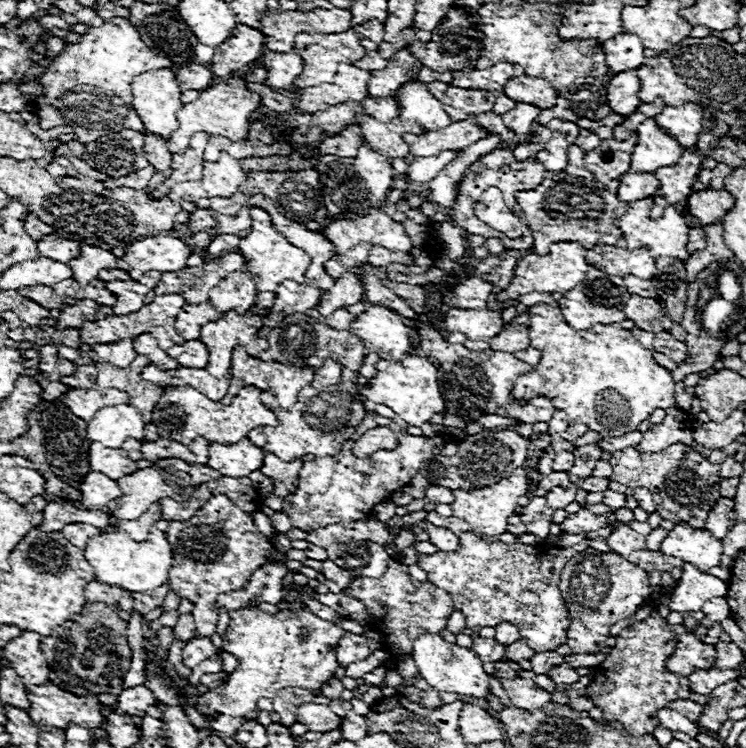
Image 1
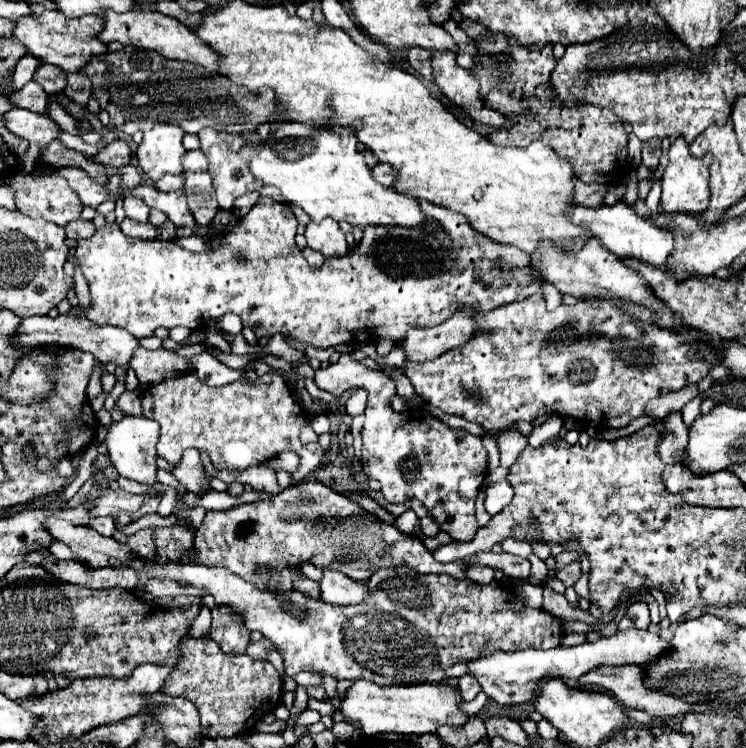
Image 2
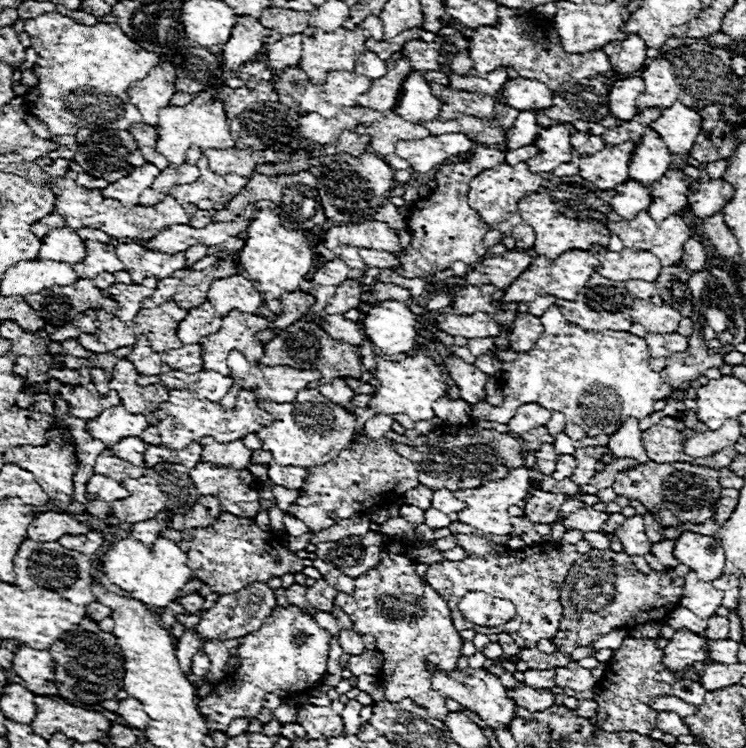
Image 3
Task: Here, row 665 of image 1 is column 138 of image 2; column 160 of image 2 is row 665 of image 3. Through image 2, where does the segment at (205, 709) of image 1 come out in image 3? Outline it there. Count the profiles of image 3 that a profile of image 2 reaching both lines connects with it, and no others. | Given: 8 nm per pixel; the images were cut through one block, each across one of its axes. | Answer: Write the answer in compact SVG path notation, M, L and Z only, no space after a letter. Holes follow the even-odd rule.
M276 606L264 620L262 628L258 628L258 632L252 632L250 636L244 636L240 640L240 666L234 670L236 674L220 680L210 696L198 702L198 708L212 708L228 722L232 722L234 718L256 718L262 708L264 694L288 696L314 688L322 680L322 676L326 674L330 640L330 632L320 628L316 620L304 614L300 608Z

